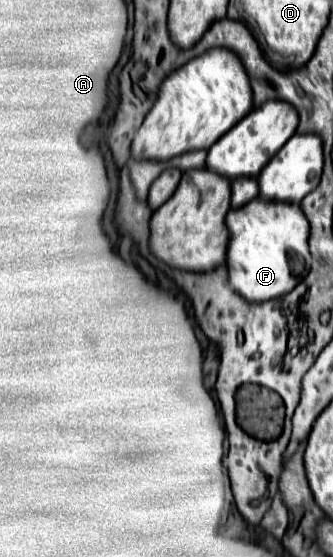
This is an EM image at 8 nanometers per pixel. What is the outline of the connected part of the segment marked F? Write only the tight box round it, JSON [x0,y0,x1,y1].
[226,198,312,302]

